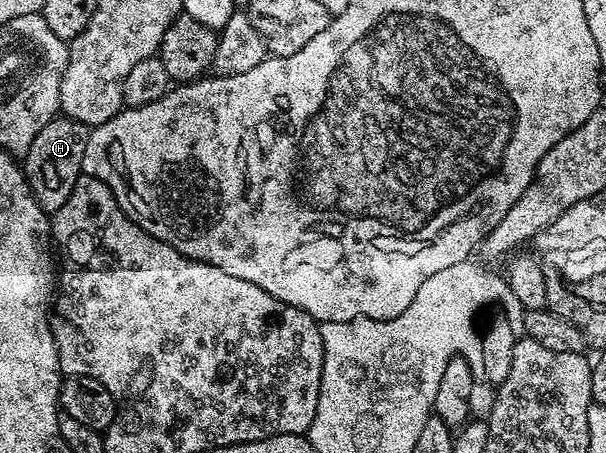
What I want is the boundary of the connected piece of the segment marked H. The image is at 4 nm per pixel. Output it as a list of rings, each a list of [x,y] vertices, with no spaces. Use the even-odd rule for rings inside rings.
[[[58,116],[53,118],[31,140],[31,148],[23,155],[25,182],[31,188],[33,199],[50,216],[57,214],[63,204],[67,204],[67,196],[75,188],[75,184],[83,177],[81,165],[83,152],[87,152],[87,140],[90,127],[84,126],[79,120]]]

